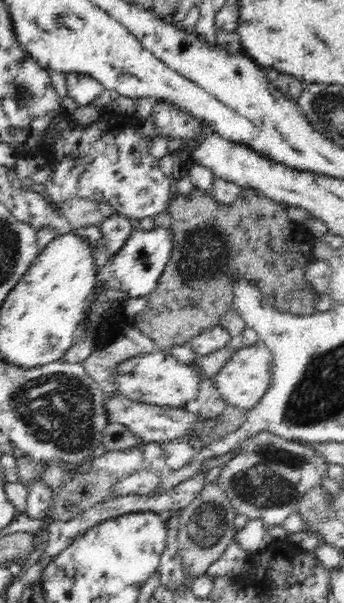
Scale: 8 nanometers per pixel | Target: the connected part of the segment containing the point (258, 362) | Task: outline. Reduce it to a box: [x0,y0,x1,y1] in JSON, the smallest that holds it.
[212,340,273,411]

